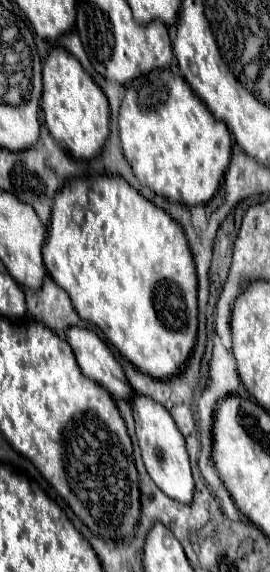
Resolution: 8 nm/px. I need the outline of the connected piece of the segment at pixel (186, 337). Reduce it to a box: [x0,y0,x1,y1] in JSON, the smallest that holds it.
[42,173,198,379]

